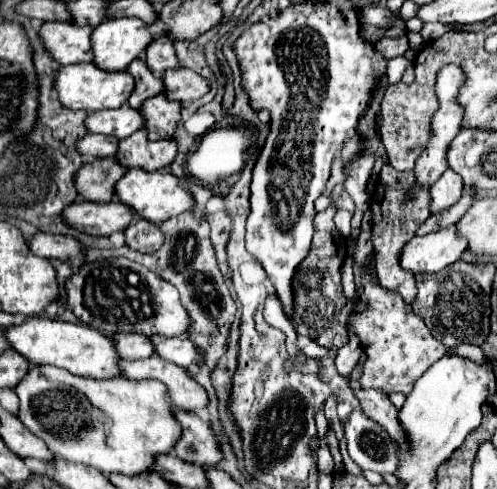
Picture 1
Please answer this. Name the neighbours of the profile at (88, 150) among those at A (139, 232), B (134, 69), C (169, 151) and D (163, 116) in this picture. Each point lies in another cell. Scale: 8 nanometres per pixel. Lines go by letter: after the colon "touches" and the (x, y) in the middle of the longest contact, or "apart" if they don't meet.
A: apart
B: apart
C: touches (117, 147)
D: apart

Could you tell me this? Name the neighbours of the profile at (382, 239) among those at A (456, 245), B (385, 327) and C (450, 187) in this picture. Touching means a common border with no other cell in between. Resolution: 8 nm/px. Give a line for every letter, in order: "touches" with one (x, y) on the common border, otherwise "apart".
A: touches (400, 262)
B: touches (390, 291)
C: touches (429, 201)

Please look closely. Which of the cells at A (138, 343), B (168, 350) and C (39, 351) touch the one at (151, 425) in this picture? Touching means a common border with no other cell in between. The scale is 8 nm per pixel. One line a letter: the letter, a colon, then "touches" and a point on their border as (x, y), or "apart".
A: apart
B: apart
C: touches (74, 373)

